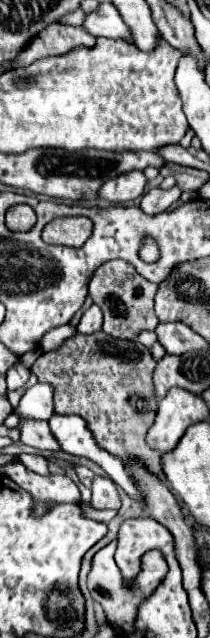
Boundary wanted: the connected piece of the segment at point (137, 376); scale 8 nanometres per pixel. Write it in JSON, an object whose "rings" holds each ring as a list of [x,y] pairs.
{"rings":[[[98,331],[70,337],[58,349],[42,353],[30,371],[40,383],[54,387],[54,413],[84,417],[96,443],[120,457],[124,467],[128,467],[130,457],[136,457],[150,473],[162,477],[162,453],[146,443],[148,427],[158,411],[158,397],[152,387],[154,367],[156,361],[142,343],[114,339]]]}

